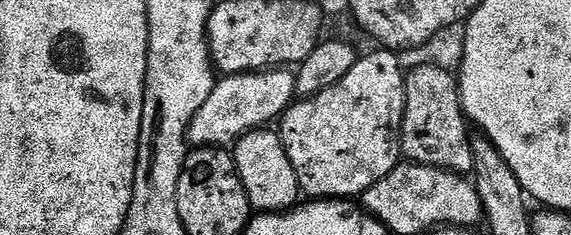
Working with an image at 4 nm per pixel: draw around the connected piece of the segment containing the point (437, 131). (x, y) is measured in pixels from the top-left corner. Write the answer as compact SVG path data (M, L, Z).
M422 65L413 68L404 79L404 122L400 128L400 148L409 162L417 165L444 169L461 175L468 175L476 168L477 154L472 153L472 141L468 138L470 122L464 115L460 102L460 83L455 72L434 65Z

